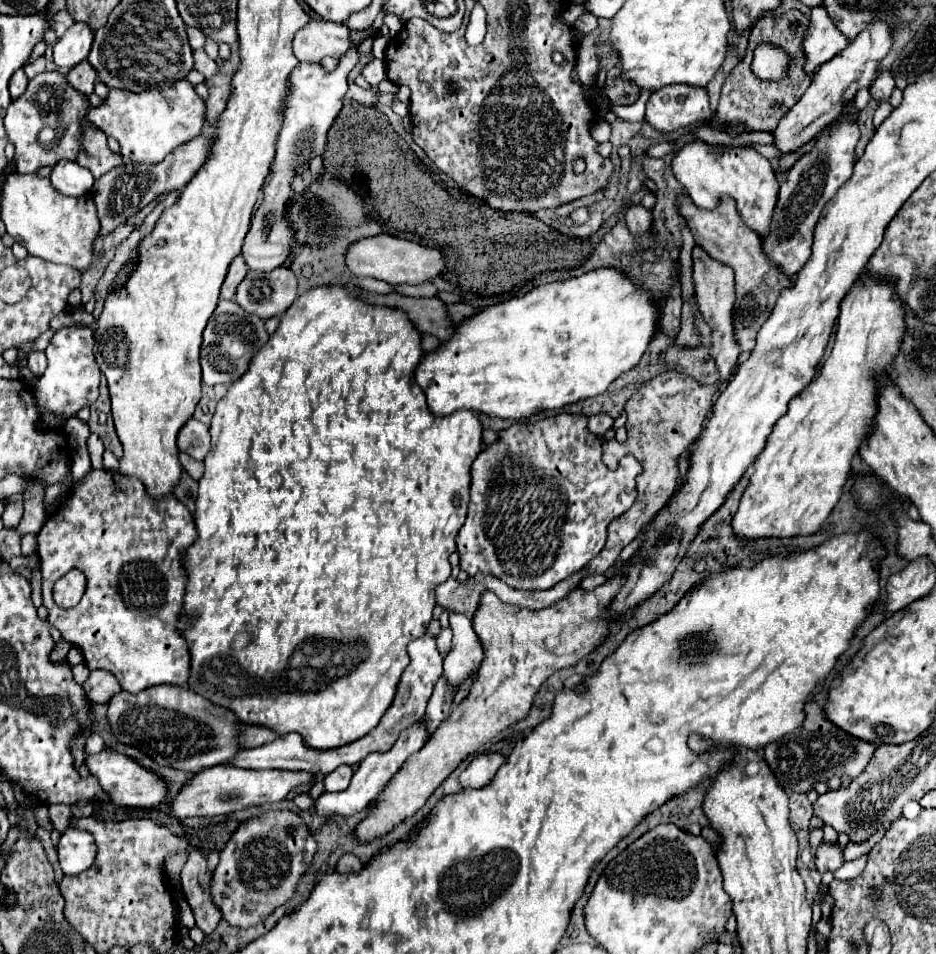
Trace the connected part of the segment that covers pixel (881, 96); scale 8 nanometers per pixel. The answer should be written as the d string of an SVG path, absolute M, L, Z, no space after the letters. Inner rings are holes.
M881 72L881 74L875 78L873 86L871 86L871 96L873 96L877 102L887 102L887 100L891 98L893 90L895 90L895 82L893 82L891 74L889 74L889 72Z

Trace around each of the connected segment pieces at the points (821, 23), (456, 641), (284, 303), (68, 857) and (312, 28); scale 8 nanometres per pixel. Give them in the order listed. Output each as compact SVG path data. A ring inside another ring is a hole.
M813 8L811 24L803 38L803 52L805 52L805 72L815 74L821 64L837 56L849 40L837 30L833 20L829 18L825 8Z
M451 612L449 626L453 630L453 642L451 652L443 658L443 676L453 692L457 692L471 674L477 674L481 660L485 658L485 650L465 614Z
M279 266L269 272L247 272L237 288L235 300L243 310L267 320L285 312L293 304L295 296L295 274L289 268Z
M79 828L65 830L57 842L59 866L65 874L79 874L81 870L89 868L95 860L95 854L97 846L93 836Z
M309 20L293 40L293 50L301 62L321 62L325 56L341 58L351 48L345 24Z

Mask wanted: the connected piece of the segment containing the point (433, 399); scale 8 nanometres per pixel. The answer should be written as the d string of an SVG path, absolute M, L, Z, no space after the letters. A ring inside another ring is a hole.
M599 268L599 270L591 270L587 274L581 274L579 278L569 278L563 282L549 282L549 284L541 284L537 288L533 288L531 292L527 292L525 296L519 298L511 298L511 300L503 300L497 302L489 308L483 308L479 312L475 312L473 316L465 318L461 324L455 326L453 338L449 338L447 342L439 344L433 352L425 352L419 366L415 368L415 380L421 386L421 390L427 396L427 406L435 416L447 416L455 410L473 410L473 412L483 412L487 416L497 416L497 418L511 418L511 420L521 420L521 418L529 418L531 414L537 414L537 410L555 410L591 396L599 396L601 392L607 390L607 386L619 378L623 372L629 372L643 356L647 344L651 342L655 334L655 308L651 302L649 292L643 292L637 284L633 284L625 274L619 274L613 268Z

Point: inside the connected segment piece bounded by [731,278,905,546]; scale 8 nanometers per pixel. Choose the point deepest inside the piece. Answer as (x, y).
(798, 478)

